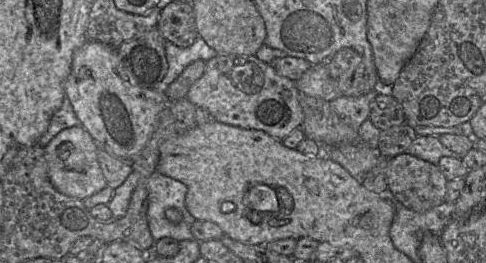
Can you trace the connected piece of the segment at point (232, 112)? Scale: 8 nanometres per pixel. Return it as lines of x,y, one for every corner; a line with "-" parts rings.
217,54
206,62
203,75
190,87
186,98
194,106
208,111
212,120
244,129
262,130
279,141
294,129
301,128
304,120
295,81
278,75
270,64
259,60
255,55

